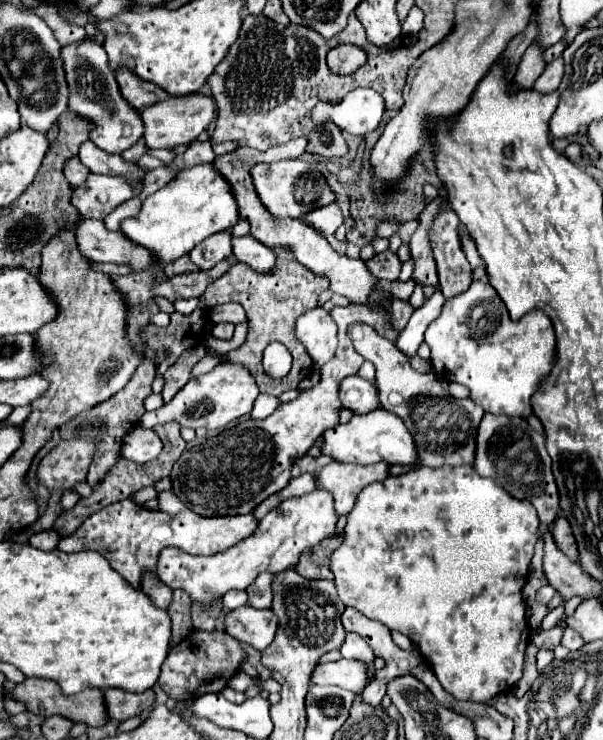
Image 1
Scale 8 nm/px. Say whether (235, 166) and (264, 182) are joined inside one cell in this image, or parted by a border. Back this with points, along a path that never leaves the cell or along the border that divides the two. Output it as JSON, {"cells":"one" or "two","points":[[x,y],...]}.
{"cells":"two","points":[[303,158],[274,163],[257,163],[250,170],[257,195],[269,213],[282,218],[303,218]]}

